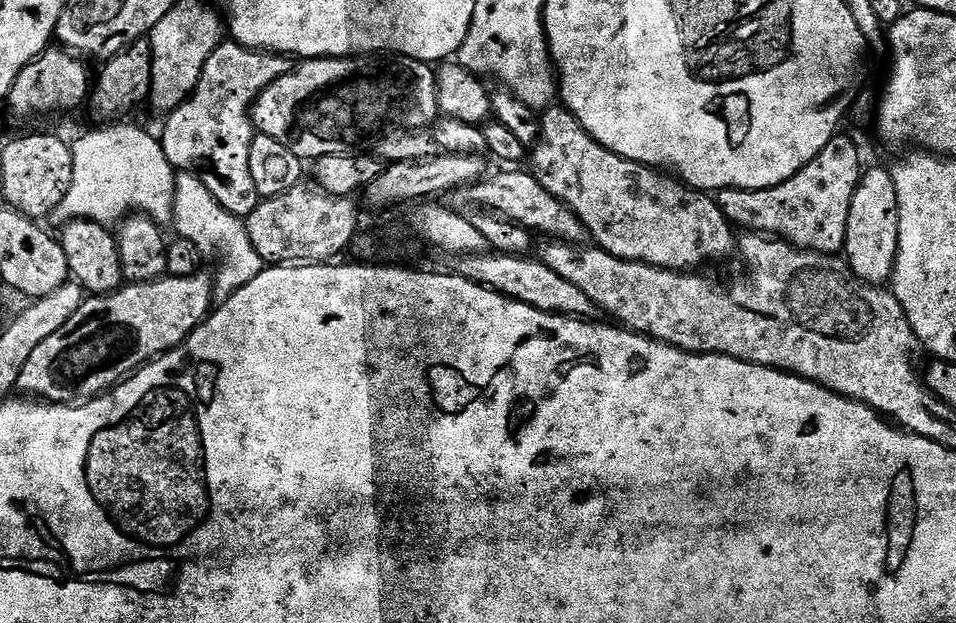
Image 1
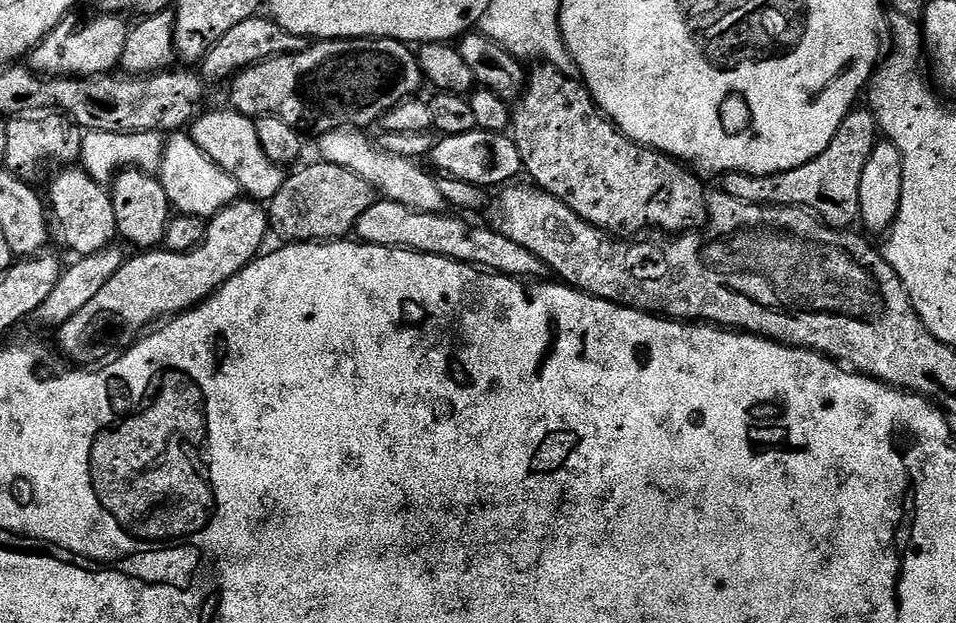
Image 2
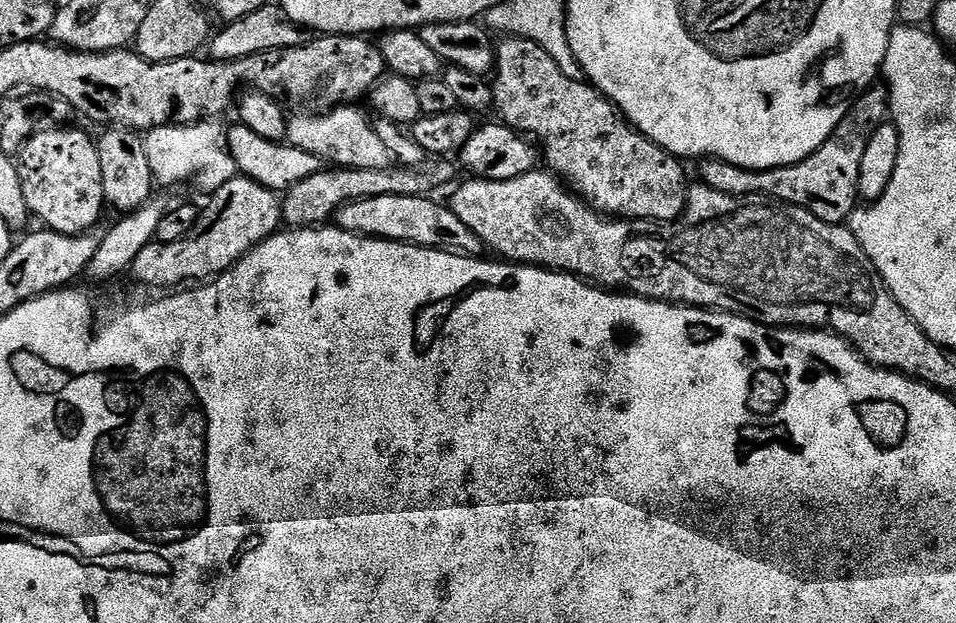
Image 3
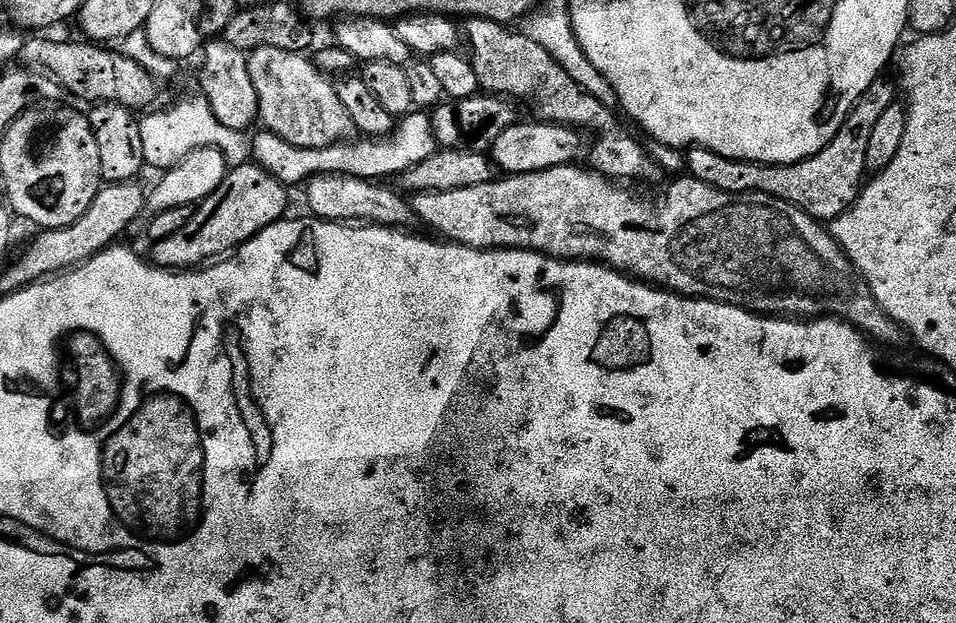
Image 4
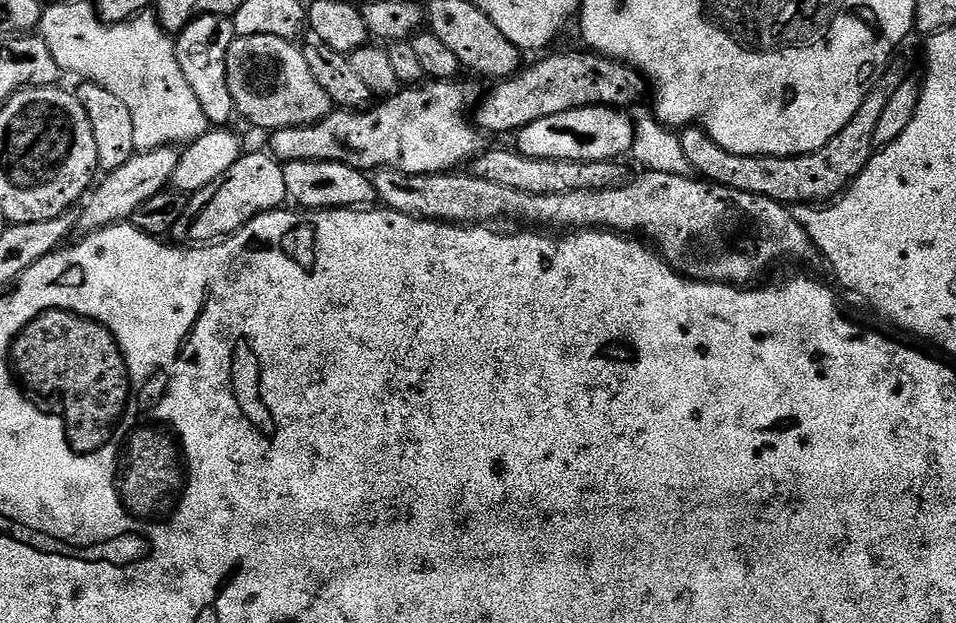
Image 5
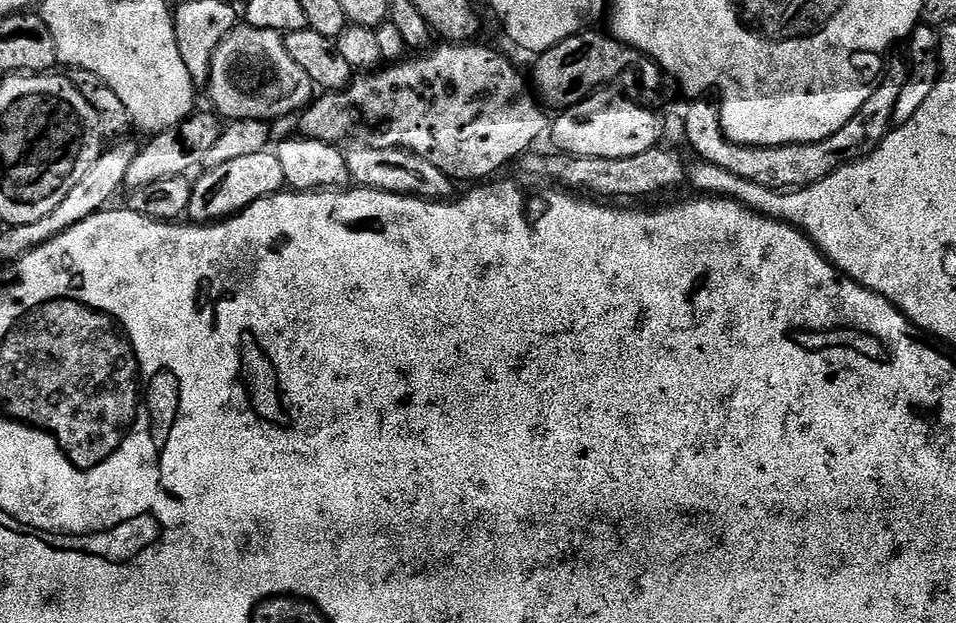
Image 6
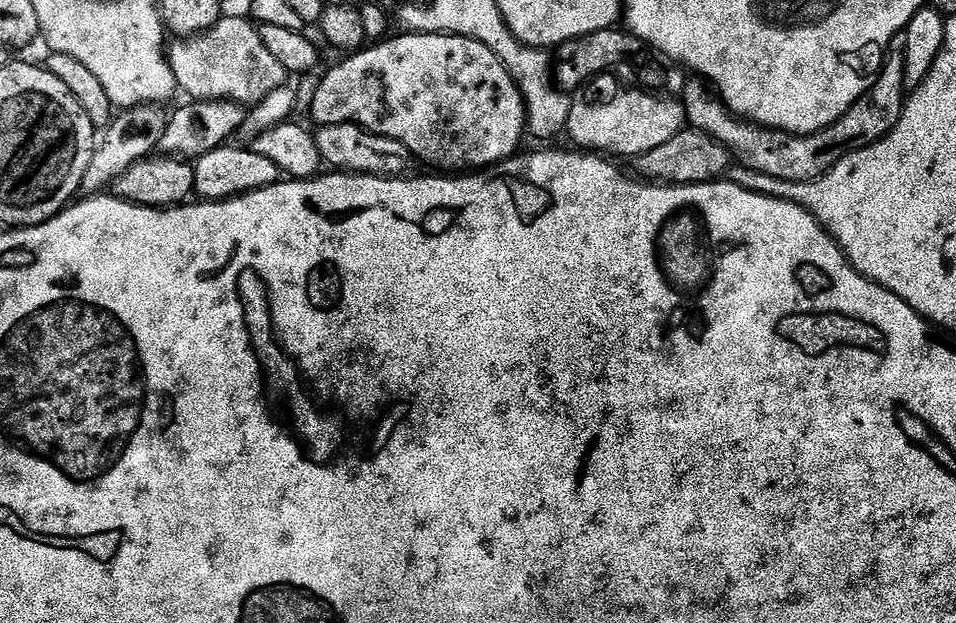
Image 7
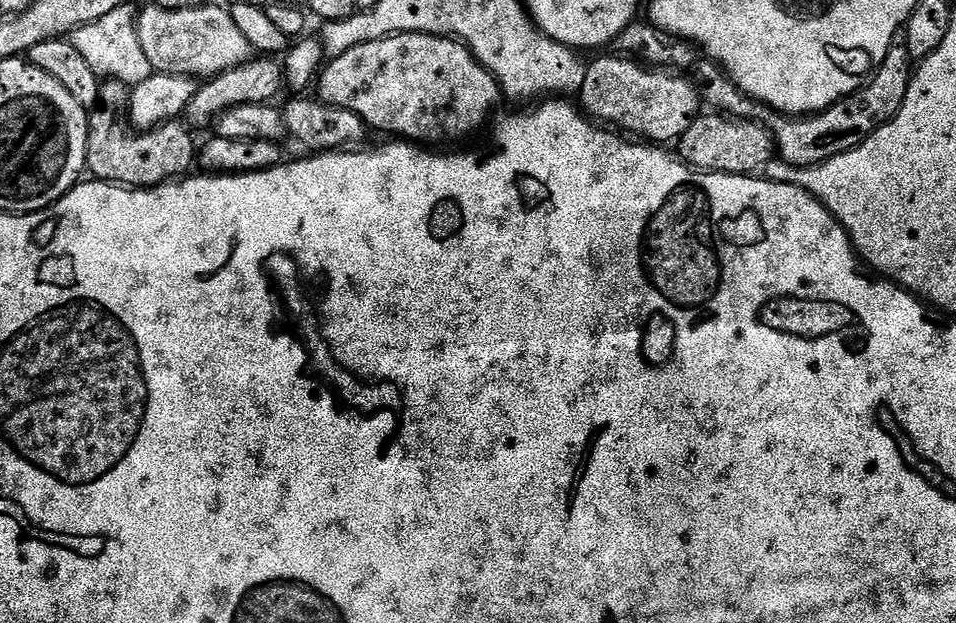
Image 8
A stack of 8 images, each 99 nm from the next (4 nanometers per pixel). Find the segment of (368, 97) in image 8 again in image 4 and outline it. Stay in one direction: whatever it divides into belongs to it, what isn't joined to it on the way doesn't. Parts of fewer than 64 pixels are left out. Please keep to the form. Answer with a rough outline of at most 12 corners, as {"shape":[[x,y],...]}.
{"shape":[[413,110],[383,138],[303,148],[251,137],[252,157],[285,186],[315,176],[383,181],[438,151]]}

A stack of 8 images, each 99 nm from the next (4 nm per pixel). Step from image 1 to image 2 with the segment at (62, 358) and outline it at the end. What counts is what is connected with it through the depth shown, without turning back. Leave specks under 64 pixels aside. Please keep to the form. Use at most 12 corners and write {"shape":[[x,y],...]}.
{"shape":[[240,198],[194,250],[125,259],[59,325],[73,365],[103,365],[213,296],[265,247]]}

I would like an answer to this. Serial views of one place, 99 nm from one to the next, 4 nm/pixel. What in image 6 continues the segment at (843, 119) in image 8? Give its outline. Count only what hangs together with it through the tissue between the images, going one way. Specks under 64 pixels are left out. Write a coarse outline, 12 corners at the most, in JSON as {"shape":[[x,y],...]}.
{"shape":[[901,81],[822,142],[755,148],[722,130],[720,109],[684,112],[692,156],[774,190],[822,182],[892,131]]}

